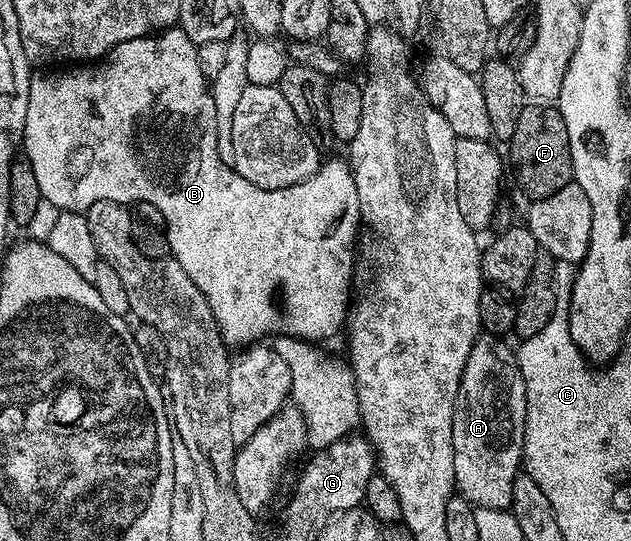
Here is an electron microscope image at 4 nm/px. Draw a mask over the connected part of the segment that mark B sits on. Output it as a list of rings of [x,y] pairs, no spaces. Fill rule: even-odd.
[[[176,25],[168,27],[166,31],[162,33],[156,33],[153,35],[146,35],[145,37],[137,37],[133,41],[121,41],[121,45],[117,45],[111,51],[107,52],[103,56],[101,61],[92,62],[90,65],[75,65],[70,69],[55,69],[52,75],[46,75],[46,70],[35,69],[32,70],[31,80],[29,81],[29,109],[25,109],[25,129],[23,130],[23,142],[21,144],[22,150],[25,152],[25,158],[31,163],[33,167],[34,176],[37,177],[38,188],[42,195],[42,202],[44,204],[52,203],[55,209],[59,211],[81,211],[86,213],[89,209],[89,205],[94,205],[96,201],[117,201],[124,205],[132,205],[131,203],[148,203],[151,207],[156,207],[159,210],[159,215],[162,226],[167,232],[167,240],[171,246],[171,255],[181,265],[181,269],[185,269],[185,273],[189,273],[189,277],[193,277],[193,285],[197,285],[197,289],[201,289],[201,293],[205,293],[205,301],[209,301],[209,309],[213,309],[213,317],[217,321],[219,326],[219,332],[223,338],[224,343],[228,348],[235,349],[235,347],[243,347],[239,349],[247,349],[252,346],[256,341],[263,341],[266,335],[268,337],[274,336],[276,332],[280,330],[279,326],[284,323],[286,334],[295,336],[297,339],[306,341],[318,341],[317,339],[331,339],[335,334],[344,330],[347,322],[347,313],[349,310],[349,304],[351,302],[351,285],[353,282],[353,276],[355,274],[355,268],[357,266],[357,246],[355,247],[355,234],[358,233],[359,227],[361,231],[361,220],[359,217],[359,198],[357,197],[357,185],[353,181],[353,173],[351,172],[351,164],[346,158],[343,159],[331,159],[328,161],[320,162],[317,173],[313,173],[313,177],[309,177],[305,181],[300,183],[294,183],[288,187],[282,187],[281,189],[273,189],[272,191],[264,191],[257,189],[249,181],[245,181],[245,177],[241,177],[235,172],[234,166],[230,163],[223,163],[219,160],[219,150],[217,149],[217,109],[213,105],[213,97],[211,96],[211,89],[209,86],[209,80],[206,79],[201,73],[200,66],[198,65],[198,49],[197,44],[183,32],[183,28]],[[275,287],[280,287],[283,290],[283,319],[279,316],[279,311],[274,307],[271,302],[275,299]]]

